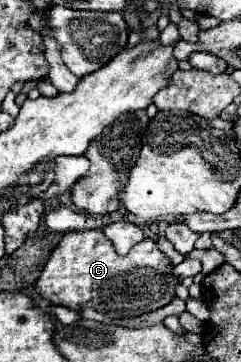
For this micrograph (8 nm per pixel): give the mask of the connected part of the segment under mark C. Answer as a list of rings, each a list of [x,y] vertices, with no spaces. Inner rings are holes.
[[[99,229],[69,231],[61,237],[59,245],[51,251],[39,279],[35,281],[35,291],[47,301],[51,301],[53,305],[63,305],[75,311],[93,307],[107,317],[139,317],[143,313],[167,305],[175,297],[175,275],[171,273],[171,269],[173,267],[169,265],[169,259],[157,249],[157,243],[153,239],[143,239],[127,255],[119,257],[111,241]]]

